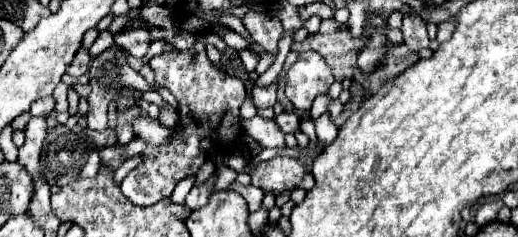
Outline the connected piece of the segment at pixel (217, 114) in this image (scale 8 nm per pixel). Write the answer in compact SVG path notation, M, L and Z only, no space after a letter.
M196 42L192 50L174 50L170 54L158 54L150 60L150 66L156 74L156 84L168 88L174 98L178 100L180 108L180 124L174 128L176 136L168 146L146 146L144 162L136 166L120 184L122 194L140 206L152 206L162 198L170 198L174 186L190 176L196 174L198 168L206 160L206 152L200 150L200 138L208 136L214 142L218 152L226 154L244 154L250 160L250 154L238 144L240 136L240 106L246 100L246 88L242 80L228 76L226 72L212 66L206 56L204 42Z

